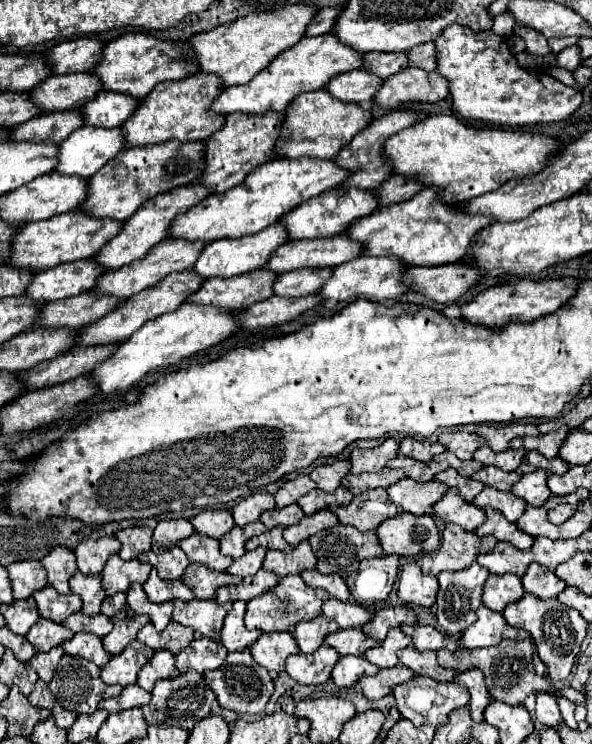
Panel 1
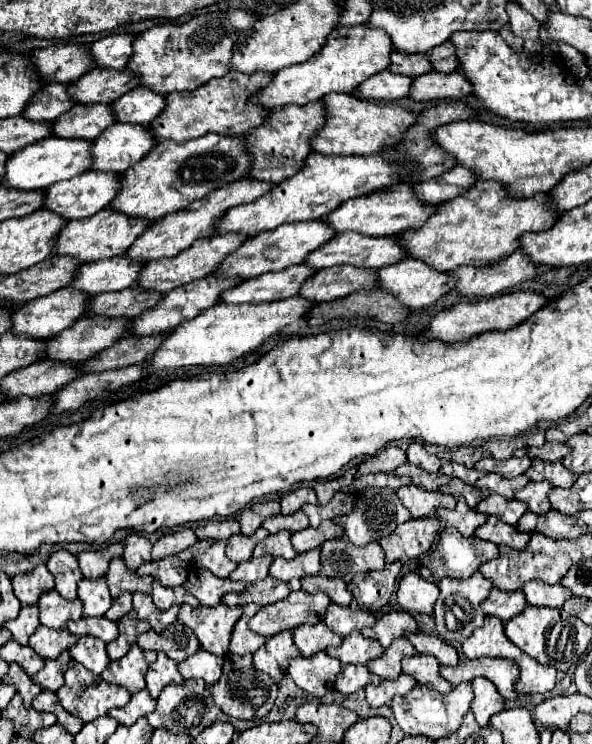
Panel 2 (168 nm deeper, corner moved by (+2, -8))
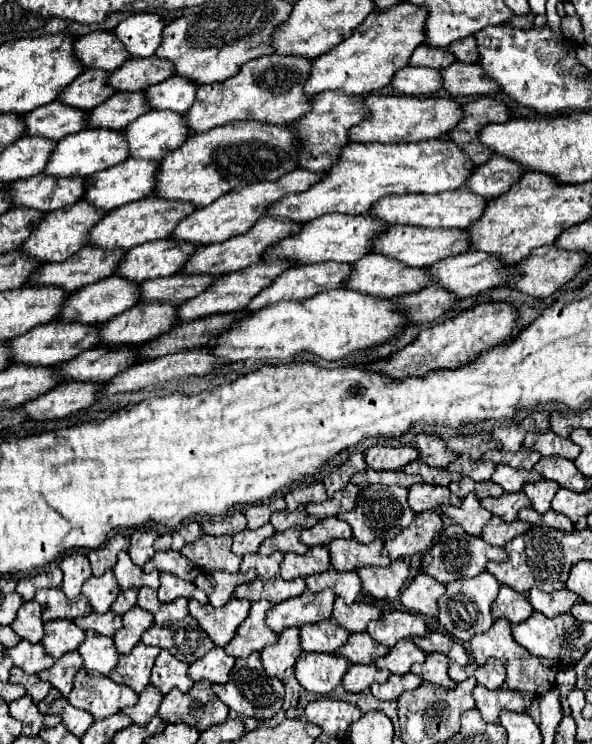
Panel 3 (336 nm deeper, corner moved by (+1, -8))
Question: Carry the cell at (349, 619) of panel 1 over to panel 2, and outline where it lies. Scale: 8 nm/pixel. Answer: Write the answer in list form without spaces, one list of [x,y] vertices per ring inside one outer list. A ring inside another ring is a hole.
[[[329,604],[325,614],[325,624],[339,636],[349,636],[353,630],[371,628],[375,624],[375,616],[361,610],[361,608],[349,608],[339,604]]]

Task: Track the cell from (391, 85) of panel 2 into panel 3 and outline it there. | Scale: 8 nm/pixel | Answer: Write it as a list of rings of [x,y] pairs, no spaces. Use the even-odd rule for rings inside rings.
[[[406,66],[396,72],[392,86],[398,94],[406,96],[428,96],[438,92],[442,86],[442,74],[428,66]]]

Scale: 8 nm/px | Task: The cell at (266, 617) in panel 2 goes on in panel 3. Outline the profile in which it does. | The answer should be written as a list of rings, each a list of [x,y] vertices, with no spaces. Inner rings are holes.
[[[306,590],[302,596],[284,600],[282,604],[274,604],[272,610],[268,612],[266,624],[272,632],[280,634],[284,628],[302,626],[308,622],[320,622],[332,616],[334,600],[336,594],[332,590],[322,590],[318,594]]]

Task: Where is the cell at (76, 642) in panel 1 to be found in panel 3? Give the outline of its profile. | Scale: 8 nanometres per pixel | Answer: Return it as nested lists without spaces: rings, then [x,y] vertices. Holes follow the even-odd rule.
[[[92,630],[86,632],[86,640],[80,644],[78,652],[84,658],[84,668],[88,672],[100,672],[104,676],[108,676],[112,668],[116,668],[120,656],[110,636],[102,636]]]

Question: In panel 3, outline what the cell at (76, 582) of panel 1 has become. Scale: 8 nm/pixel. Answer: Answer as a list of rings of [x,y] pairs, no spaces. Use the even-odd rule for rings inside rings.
[[[106,570],[102,576],[90,576],[84,586],[82,586],[82,594],[90,600],[92,610],[98,614],[104,614],[106,610],[110,610],[112,602],[116,600],[116,596],[120,594],[120,586],[114,578],[112,570]]]

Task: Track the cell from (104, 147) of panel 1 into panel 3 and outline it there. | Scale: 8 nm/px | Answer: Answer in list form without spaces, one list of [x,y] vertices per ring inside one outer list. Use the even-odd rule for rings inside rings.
[[[150,110],[136,118],[124,132],[128,136],[130,156],[144,160],[162,160],[190,136],[184,114],[172,110]]]

